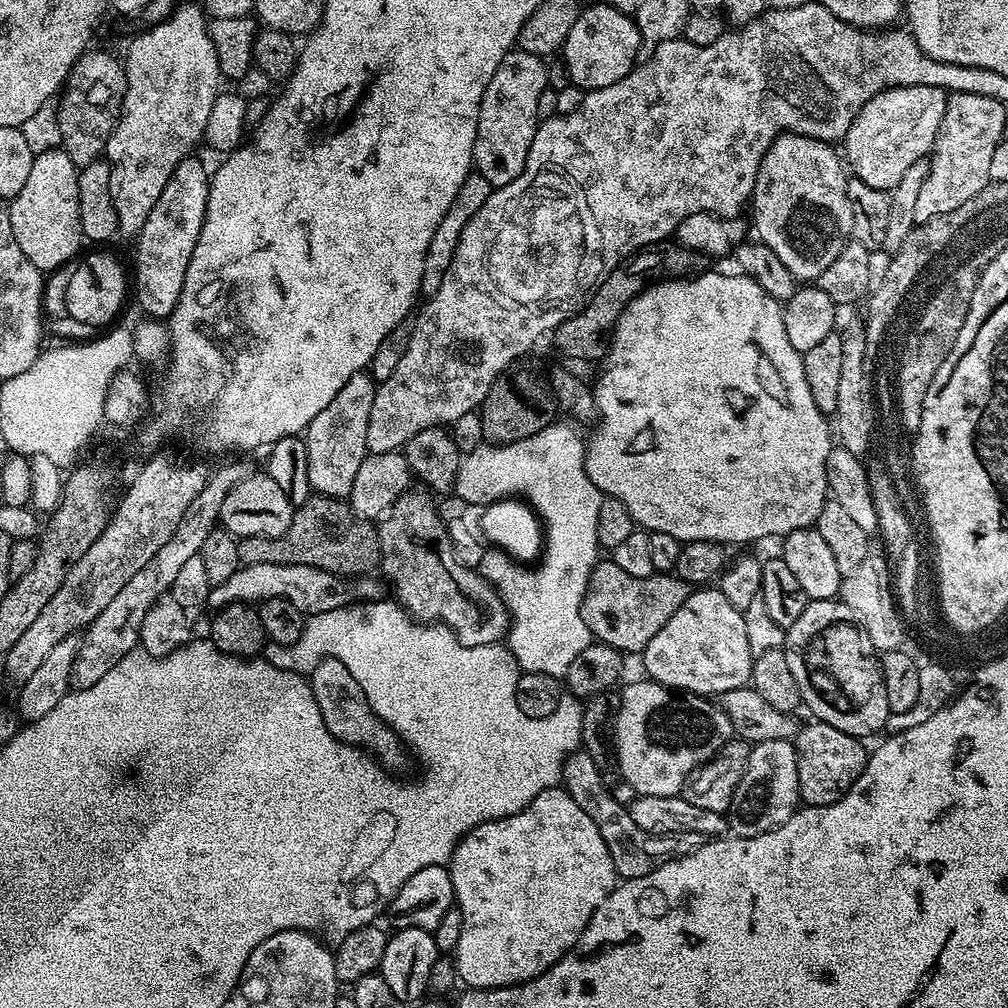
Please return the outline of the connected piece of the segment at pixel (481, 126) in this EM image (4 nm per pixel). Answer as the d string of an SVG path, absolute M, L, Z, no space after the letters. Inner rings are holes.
M519 50L508 52L506 58L498 62L498 70L494 70L494 78L490 78L490 86L486 86L482 94L472 162L478 175L486 178L493 189L514 182L526 166L526 158L542 116L540 99L548 84L548 68L544 64L547 63L534 54Z

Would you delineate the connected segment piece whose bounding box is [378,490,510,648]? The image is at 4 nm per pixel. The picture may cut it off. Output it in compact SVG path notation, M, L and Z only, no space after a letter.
M409 490L392 503L391 512L379 521L378 531L380 537L379 567L384 568L383 575L387 583L396 591L395 599L401 608L417 622L425 624L445 624L453 634L466 646L486 646L498 644L505 639L510 617L508 609L500 600L491 584L487 584L480 577L479 571L467 568L456 557L453 540L448 537L448 528L444 525L438 511L437 501L427 491L415 492Z

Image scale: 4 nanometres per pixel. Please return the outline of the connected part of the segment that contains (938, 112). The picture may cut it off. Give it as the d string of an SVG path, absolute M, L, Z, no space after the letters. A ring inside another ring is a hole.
M925 84L887 88L874 94L874 98L858 110L842 141L842 156L851 175L866 182L866 186L891 193L898 182L902 182L902 174L906 174L914 162L925 159L931 153L942 126L948 97L949 93L944 89Z

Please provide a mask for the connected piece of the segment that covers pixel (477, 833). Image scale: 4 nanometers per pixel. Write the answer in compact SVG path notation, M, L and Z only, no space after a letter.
M560 786L542 790L542 794L538 794L538 798L530 802L530 806L518 810L513 816L503 816L497 820L479 824L477 828L471 828L465 836L460 837L460 841L456 844L447 870L452 875L456 895L455 907L461 918L460 936L457 938L454 951L456 974L459 983L469 989L508 988L512 984L523 984L526 980L542 975L547 968L555 966L576 945L582 930L586 930L594 910L602 906L602 902L615 890L618 883L614 862L610 862L610 850L606 850L606 842L602 842L602 834L598 834L598 826L594 826L590 814L586 814L586 810L582 810L582 806L578 806L578 802L574 802L574 798L570 798L570 794Z

